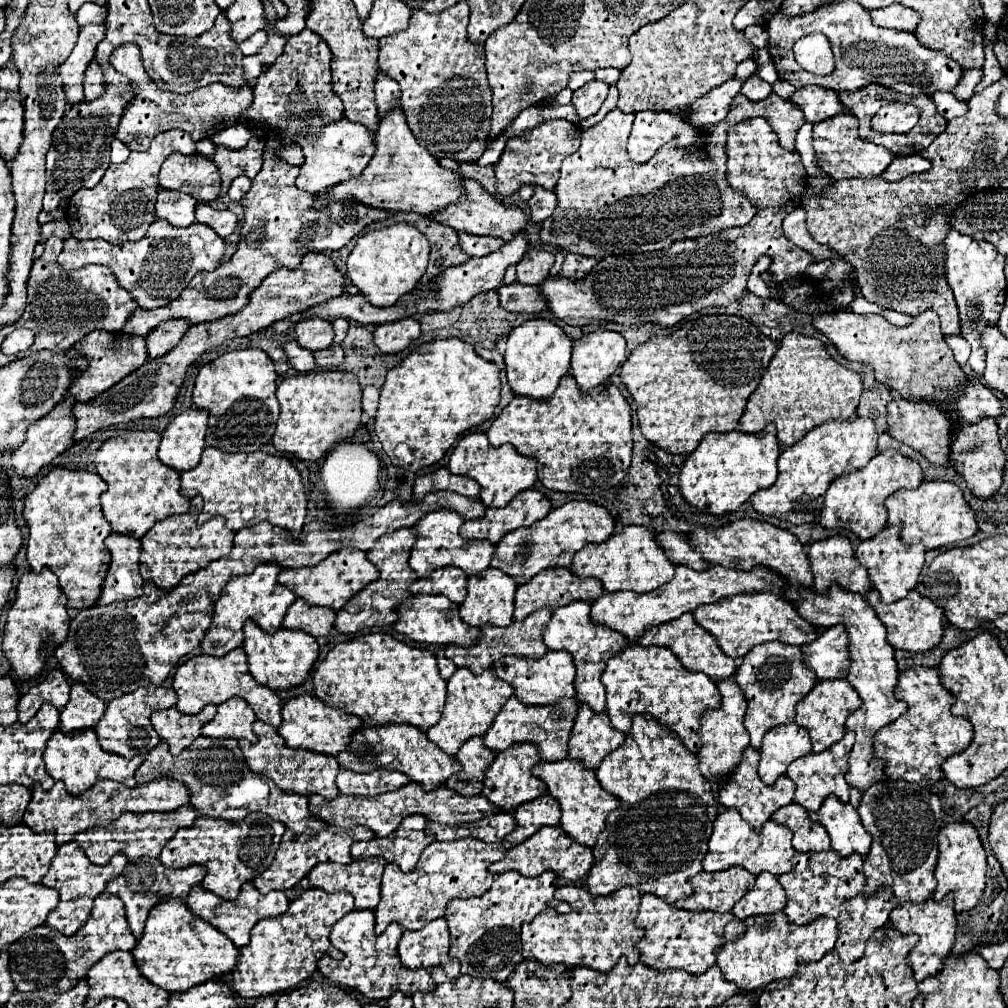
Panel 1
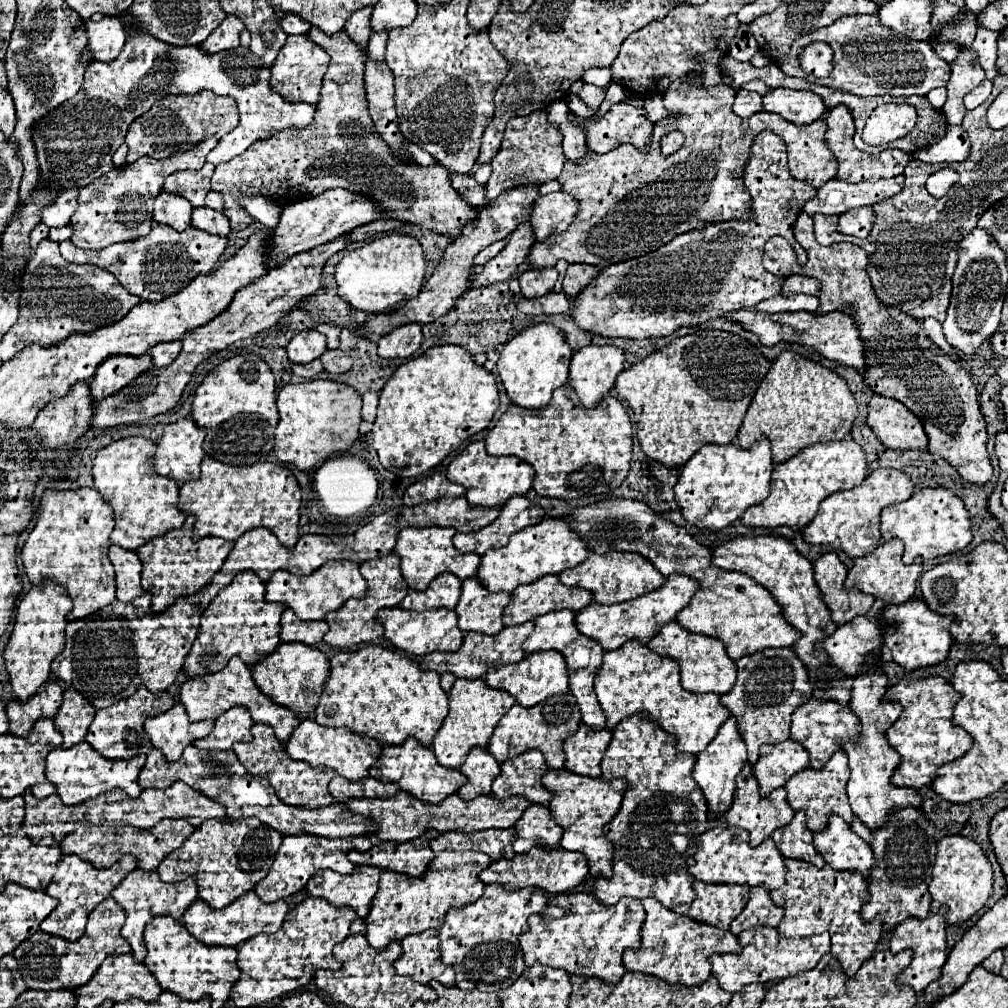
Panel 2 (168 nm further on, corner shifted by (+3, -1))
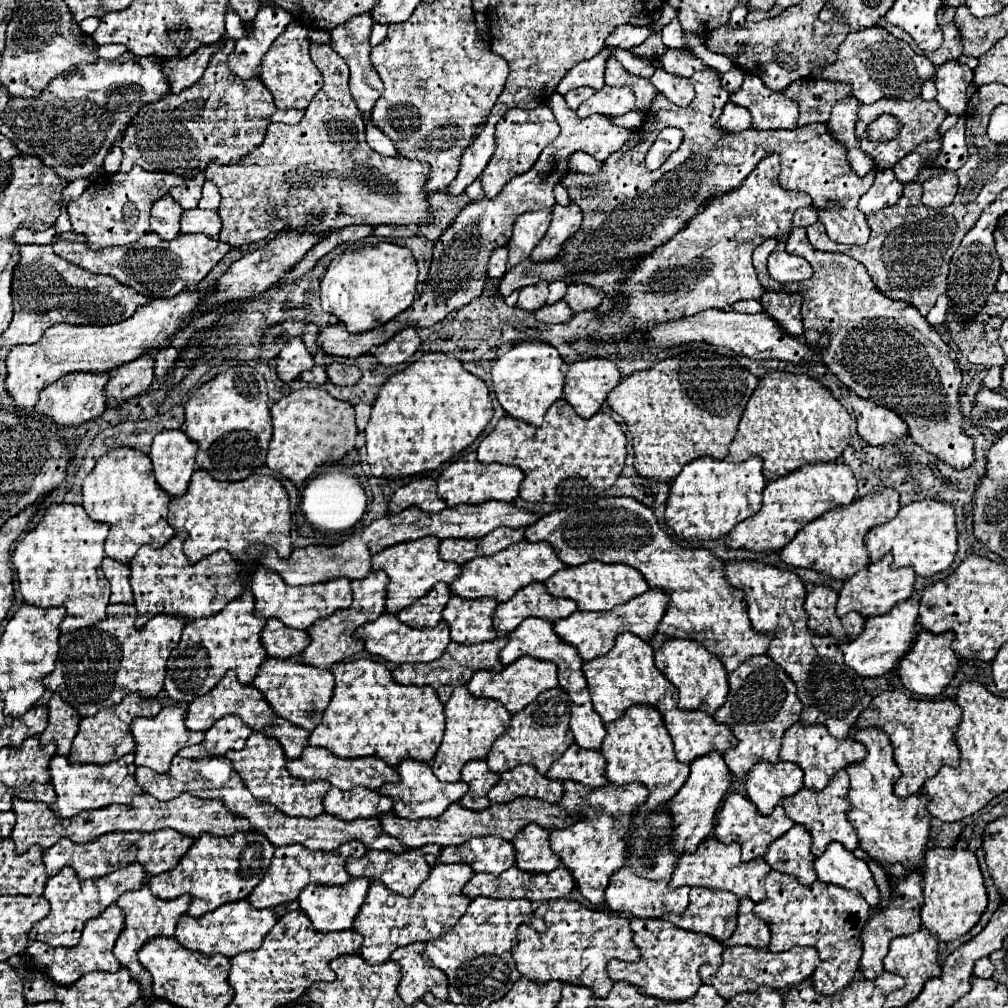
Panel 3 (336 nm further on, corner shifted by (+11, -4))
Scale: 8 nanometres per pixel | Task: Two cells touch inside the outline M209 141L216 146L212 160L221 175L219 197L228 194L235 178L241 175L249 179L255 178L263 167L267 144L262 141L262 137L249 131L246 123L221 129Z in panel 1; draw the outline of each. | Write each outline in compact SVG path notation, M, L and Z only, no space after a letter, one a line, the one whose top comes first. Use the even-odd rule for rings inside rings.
M237 123L233 127L224 128L209 138L216 147L227 150L241 150L247 146L254 134L247 129L246 123Z
M252 136L247 146L241 150L227 150L216 147L213 157L217 165L218 174L221 175L221 191L219 197L228 194L229 188L235 178L244 175L252 179L260 172L264 163L264 154L267 144L262 137Z

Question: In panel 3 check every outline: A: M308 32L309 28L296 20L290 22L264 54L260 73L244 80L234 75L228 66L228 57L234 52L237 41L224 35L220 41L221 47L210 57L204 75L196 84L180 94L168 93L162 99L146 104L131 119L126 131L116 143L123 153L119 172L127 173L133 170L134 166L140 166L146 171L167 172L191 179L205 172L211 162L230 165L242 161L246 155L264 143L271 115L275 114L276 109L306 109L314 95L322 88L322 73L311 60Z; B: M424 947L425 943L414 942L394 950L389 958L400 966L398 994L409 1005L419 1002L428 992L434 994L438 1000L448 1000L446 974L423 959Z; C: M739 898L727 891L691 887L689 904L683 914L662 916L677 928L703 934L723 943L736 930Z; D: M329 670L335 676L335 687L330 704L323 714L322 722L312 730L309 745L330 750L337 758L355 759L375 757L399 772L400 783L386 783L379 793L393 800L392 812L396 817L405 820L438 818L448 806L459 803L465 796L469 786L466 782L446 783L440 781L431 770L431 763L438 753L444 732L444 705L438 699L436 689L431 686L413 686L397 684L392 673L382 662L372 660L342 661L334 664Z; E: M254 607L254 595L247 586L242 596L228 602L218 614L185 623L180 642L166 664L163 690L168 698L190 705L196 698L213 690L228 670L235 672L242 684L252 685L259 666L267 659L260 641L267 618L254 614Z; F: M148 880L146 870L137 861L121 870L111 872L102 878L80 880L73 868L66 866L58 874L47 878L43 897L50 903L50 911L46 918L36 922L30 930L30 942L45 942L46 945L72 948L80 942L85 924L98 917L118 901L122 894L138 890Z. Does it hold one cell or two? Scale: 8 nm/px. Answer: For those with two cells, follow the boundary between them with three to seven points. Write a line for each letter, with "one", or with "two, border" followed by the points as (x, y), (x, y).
A: two, border (260, 73), (262, 84), (271, 94), (276, 108)
B: one
C: one
D: two, border (430, 765), (423, 761), (406, 758), (397, 766), (397, 769)
E: one
F: one

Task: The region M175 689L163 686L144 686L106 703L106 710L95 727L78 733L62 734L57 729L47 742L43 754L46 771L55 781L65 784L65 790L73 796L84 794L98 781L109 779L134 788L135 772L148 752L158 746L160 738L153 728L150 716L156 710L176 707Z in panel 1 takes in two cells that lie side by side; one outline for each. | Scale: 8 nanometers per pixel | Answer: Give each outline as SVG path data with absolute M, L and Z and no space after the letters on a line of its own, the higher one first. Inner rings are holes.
M144 686L106 703L103 717L92 729L95 730L99 744L105 752L128 759L134 756L144 757L160 743L157 731L151 724L151 714L156 713L156 710L176 707L176 702L178 702L177 693L173 687Z
M57 729L47 742L47 749L43 754L46 771L55 781L65 784L65 790L73 796L84 794L91 786L98 781L109 779L120 782L127 788L134 788L136 780L135 772L144 757L134 756L134 758L122 758L117 754L105 752L99 744L96 732L93 729L80 730L78 733L62 734Z

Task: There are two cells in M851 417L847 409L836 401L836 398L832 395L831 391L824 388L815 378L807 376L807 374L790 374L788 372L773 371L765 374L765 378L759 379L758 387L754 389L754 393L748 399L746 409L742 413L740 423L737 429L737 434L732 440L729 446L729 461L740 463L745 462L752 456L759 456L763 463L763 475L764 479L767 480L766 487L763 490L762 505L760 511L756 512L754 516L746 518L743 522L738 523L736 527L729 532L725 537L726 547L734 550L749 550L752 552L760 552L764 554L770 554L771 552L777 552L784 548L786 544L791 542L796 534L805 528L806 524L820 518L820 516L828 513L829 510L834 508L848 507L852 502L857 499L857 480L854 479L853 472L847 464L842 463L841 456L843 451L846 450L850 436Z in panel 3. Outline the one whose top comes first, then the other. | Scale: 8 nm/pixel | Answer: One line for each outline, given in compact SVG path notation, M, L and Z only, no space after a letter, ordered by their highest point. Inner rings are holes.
M773 371L759 379L758 387L748 399L742 413L737 434L729 446L729 461L745 462L752 456L759 456L763 463L763 475L767 482L773 482L791 472L799 470L806 464L820 462L840 462L846 450L850 436L851 417L847 409L836 401L831 391L824 388L815 378L807 374L790 374Z
M820 462L806 464L799 470L767 482L763 490L760 511L746 518L725 537L726 547L770 554L784 548L806 524L820 518L834 508L848 507L857 499L857 480L847 464Z

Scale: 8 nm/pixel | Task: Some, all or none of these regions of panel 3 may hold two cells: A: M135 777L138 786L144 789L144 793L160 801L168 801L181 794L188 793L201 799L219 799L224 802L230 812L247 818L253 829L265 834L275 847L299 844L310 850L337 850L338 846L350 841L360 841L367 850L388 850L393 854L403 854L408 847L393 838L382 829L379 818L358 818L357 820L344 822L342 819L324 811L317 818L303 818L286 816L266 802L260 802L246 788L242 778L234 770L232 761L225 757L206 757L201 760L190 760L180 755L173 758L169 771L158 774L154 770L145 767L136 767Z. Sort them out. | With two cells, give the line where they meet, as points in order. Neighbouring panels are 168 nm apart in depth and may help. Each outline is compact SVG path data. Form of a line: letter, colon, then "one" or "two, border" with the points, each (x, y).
A: one

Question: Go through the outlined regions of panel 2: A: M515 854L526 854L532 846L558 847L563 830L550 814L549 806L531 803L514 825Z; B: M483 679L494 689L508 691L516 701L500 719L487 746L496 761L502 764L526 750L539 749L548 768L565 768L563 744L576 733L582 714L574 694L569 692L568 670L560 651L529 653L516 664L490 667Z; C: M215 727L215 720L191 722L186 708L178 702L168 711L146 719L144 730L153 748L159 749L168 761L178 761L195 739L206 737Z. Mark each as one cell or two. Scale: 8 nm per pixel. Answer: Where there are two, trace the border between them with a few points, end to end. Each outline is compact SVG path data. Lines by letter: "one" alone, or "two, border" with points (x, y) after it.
A: one
B: two, border (568, 692), (551, 694), (532, 706), (516, 704)
C: one

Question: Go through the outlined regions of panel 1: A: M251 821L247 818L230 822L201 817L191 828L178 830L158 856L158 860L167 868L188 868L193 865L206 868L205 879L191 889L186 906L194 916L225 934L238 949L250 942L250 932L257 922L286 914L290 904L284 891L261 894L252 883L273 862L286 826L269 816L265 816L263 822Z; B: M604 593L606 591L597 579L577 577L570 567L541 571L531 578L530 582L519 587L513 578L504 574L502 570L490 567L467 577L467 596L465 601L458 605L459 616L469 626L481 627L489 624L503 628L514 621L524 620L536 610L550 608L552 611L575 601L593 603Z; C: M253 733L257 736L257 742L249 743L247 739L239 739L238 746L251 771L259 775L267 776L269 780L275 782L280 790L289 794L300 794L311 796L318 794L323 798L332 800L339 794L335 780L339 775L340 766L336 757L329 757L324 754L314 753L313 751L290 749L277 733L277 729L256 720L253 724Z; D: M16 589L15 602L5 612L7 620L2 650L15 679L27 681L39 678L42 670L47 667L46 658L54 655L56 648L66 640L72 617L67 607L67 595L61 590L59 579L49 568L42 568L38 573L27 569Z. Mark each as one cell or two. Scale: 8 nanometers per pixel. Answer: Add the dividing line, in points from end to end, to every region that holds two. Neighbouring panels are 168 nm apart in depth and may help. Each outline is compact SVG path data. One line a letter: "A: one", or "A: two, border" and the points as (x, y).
A: two, border (251, 882), (247, 881), (240, 888), (234, 900), (220, 897), (200, 884)
B: two, border (518, 587), (513, 597), (512, 618), (514, 620)
C: one
D: one

